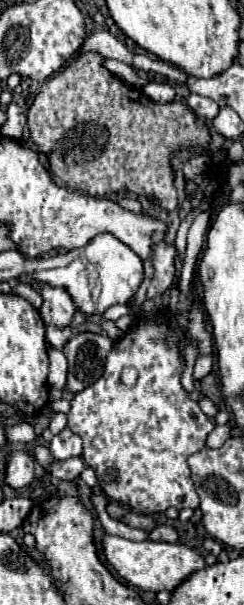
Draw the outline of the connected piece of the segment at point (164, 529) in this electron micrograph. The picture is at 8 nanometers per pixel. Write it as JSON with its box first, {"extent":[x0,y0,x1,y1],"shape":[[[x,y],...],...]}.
{"extent":[150,525,178,543],"shape":[[[158,525],[152,533],[150,533],[152,541],[166,541],[166,543],[176,543],[178,541],[178,533],[172,525]]]}

